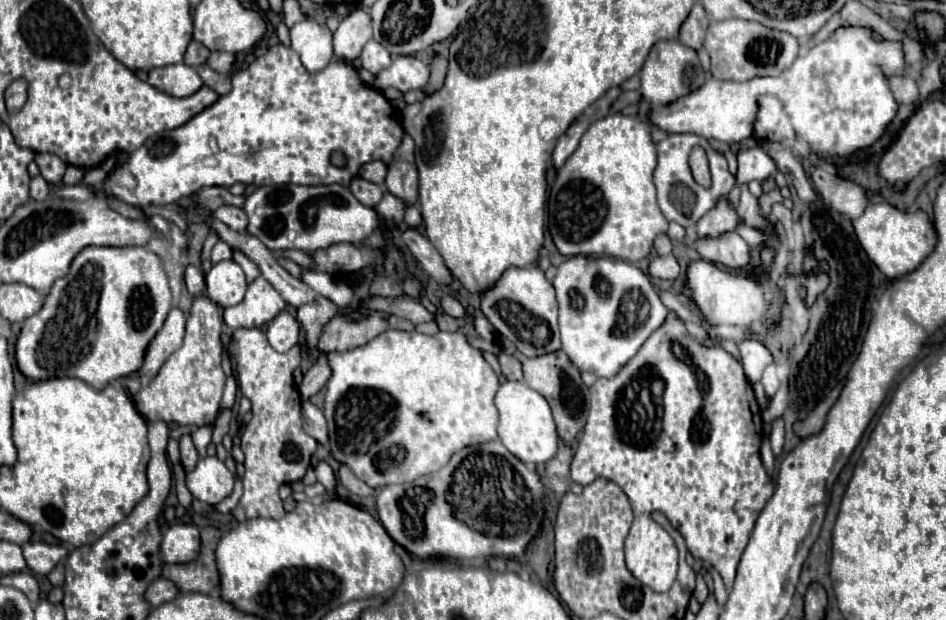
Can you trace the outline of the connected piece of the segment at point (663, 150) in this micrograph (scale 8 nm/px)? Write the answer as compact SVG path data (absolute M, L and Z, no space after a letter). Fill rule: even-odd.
M668 134L668 138L664 138L662 142L656 144L658 148L658 166L654 170L654 184L658 190L658 206L662 210L662 214L666 216L668 222L678 222L684 228L694 226L708 210L712 210L716 206L716 202L720 198L724 198L732 186L734 186L734 176L728 172L728 162L726 158L716 152L706 138L696 136L696 134ZM694 146L702 146L708 154L710 160L710 172L712 172L712 186L704 188L700 184L694 182L690 166L688 166L688 152Z

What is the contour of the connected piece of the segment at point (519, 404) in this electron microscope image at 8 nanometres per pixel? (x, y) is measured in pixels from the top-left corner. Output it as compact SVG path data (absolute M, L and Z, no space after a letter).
M504 382L496 394L496 408L500 412L498 436L500 442L524 464L542 464L548 462L558 450L558 432L552 418L550 404L542 394L528 388L524 382Z

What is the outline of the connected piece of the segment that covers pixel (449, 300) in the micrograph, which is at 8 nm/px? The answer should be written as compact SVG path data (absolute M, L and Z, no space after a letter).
M444 296L444 298L442 298L442 306L444 306L444 310L446 310L450 316L454 316L454 318L462 318L462 316L464 316L462 304L460 304L456 298L452 298L452 296Z

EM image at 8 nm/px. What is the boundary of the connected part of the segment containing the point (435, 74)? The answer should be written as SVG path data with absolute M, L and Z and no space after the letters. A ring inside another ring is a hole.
M436 56L430 64L430 82L426 86L426 94L434 94L444 86L446 72L448 72L448 60L442 56Z

